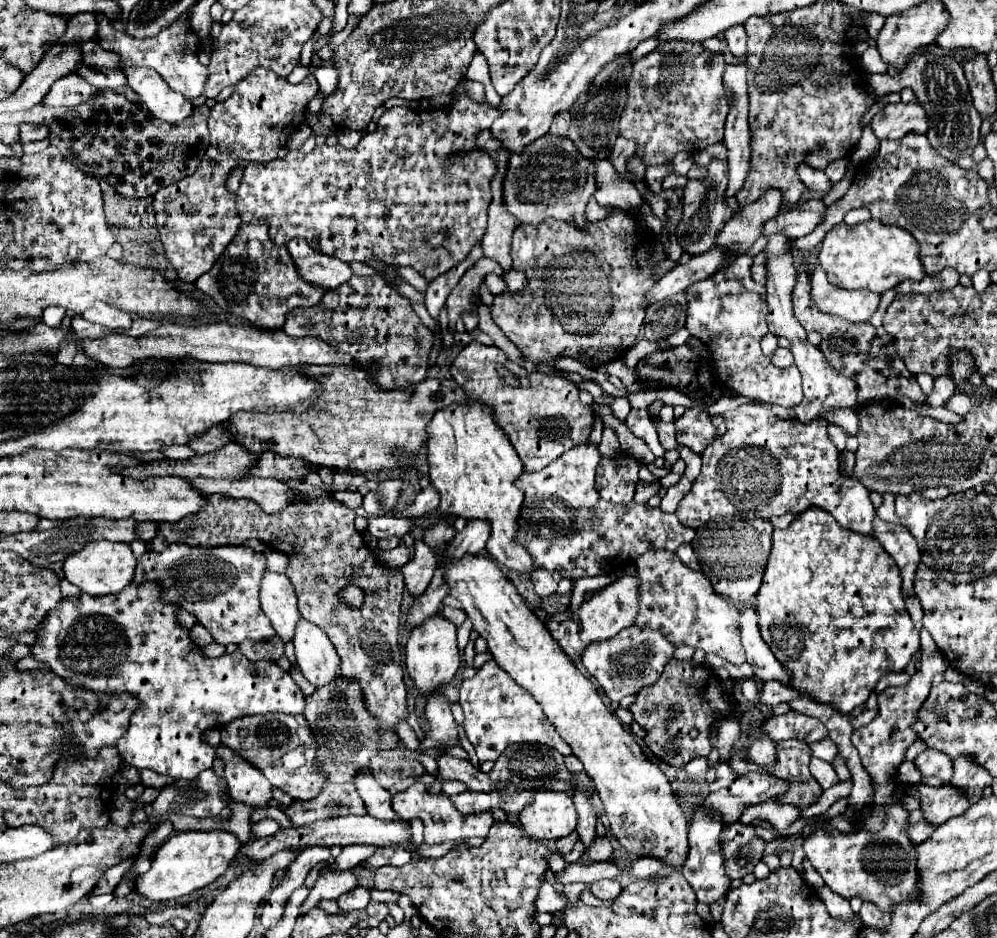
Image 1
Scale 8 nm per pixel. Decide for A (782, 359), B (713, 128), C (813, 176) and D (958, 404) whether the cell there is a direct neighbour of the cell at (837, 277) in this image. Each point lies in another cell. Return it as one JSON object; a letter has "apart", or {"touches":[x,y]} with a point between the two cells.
{"A":"apart","B":"apart","C":"apart","D":"apart"}

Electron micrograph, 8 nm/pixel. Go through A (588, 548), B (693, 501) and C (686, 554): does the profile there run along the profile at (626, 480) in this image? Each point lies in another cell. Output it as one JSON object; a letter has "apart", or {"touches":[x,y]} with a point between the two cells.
{"A":{"touches":[598,492]},"B":"apart","C":"apart"}

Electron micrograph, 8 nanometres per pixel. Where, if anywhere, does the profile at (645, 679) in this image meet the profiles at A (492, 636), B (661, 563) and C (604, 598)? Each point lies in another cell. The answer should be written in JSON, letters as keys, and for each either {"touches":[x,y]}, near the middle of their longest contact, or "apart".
{"A":{"touches":[594,681]},"B":{"touches":[659,632]},"C":{"touches":[602,639]}}

